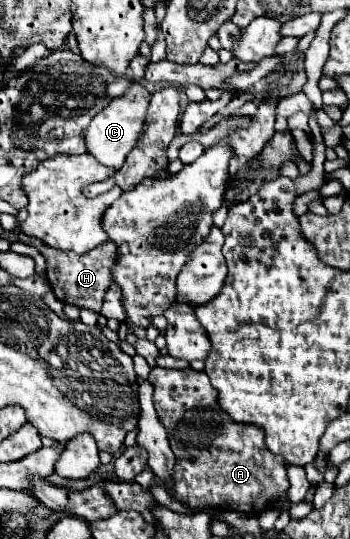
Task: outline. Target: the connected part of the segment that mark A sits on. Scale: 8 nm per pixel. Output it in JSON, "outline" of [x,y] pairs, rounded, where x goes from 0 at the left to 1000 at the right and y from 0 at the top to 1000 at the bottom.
{"outline":[[[440,681],[423,707],[440,714],[440,755],[503,844],[491,900],[503,929],[543,937],[543,944],[617,941],[731,952],[760,944],[777,922],[823,911],[817,855],[760,833],[754,796],[657,781],[657,770],[623,751],[623,725],[600,714],[589,692],[543,681]]]}

